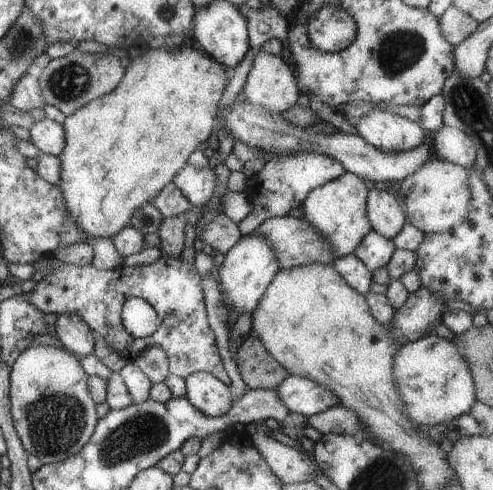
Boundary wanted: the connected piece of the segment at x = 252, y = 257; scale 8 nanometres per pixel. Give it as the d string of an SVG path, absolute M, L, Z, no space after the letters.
M250 232L244 234L240 240L224 254L224 261L218 272L220 284L222 284L222 302L224 306L230 306L238 315L252 314L256 310L256 306L260 304L262 296L266 294L266 288L270 286L272 278L276 276L276 272L280 269L280 262L276 260L276 254L270 246L270 242L264 236L258 236Z

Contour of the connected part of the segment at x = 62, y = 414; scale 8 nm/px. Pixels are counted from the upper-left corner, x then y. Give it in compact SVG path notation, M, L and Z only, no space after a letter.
M34 344L14 360L9 374L10 414L24 450L42 464L62 462L90 440L99 416L90 398L88 374L74 353L51 345Z

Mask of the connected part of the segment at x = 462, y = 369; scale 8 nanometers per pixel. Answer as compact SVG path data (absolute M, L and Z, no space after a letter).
M435 332L399 347L394 354L393 367L393 381L398 388L398 396L402 398L402 404L404 404L404 416L409 416L410 420L421 428L454 420L466 412L470 412L470 408L477 401L472 372L464 360L464 356L460 354L458 346L450 340L440 338Z

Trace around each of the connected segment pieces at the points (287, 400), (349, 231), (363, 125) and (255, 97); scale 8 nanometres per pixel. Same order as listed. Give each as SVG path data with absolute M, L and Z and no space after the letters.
M288 376L278 385L277 390L282 404L289 412L303 414L306 417L340 405L340 400L336 398L334 392L302 376Z
M345 171L336 180L316 187L304 199L301 207L304 209L304 217L320 234L326 242L330 242L334 254L338 258L352 254L362 238L372 230L367 219L367 194L368 188L360 176Z
M374 110L354 121L358 134L384 152L406 152L429 142L426 129L391 110Z
M260 51L253 60L242 92L246 95L245 102L275 113L292 108L301 95L297 78L281 54Z

